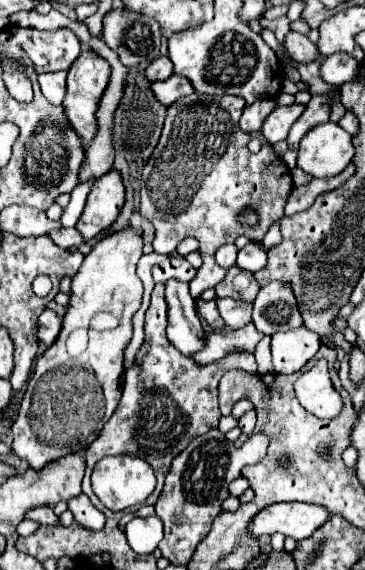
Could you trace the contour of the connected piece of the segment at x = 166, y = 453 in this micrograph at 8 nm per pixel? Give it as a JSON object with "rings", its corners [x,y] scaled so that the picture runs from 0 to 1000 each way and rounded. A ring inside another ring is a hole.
{"rings":[[[422,500],[416,528],[400,546],[395,563],[395,605],[373,626],[367,640],[340,658],[340,693],[329,700],[312,732],[285,746],[274,767],[236,784],[236,833],[225,844],[230,865],[252,875],[247,830],[258,816],[290,798],[367,798],[400,805],[427,833],[430,849],[403,886],[425,886],[449,851],[449,833],[466,826],[471,805],[504,791],[521,774],[542,763],[570,760],[597,749],[603,714],[597,714],[597,668],[614,654],[521,654],[521,630],[488,619],[455,591],[460,537],[452,528],[452,502]],[[477,795],[477,798],[471,798]],[[444,819],[444,823],[438,823]]]}

